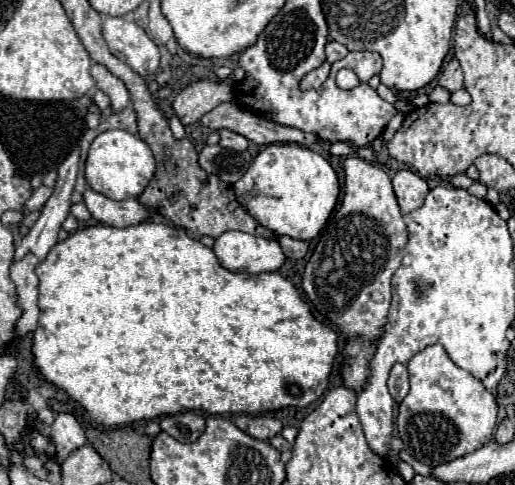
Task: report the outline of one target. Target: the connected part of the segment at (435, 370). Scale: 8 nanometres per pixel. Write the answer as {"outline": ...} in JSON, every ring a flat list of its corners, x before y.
{"outline":[[429,345,419,351,407,369,411,389,399,405,397,429,411,457,427,467,435,467,471,453,493,439,499,415,495,395,487,393,481,379,455,365,443,345]]}

